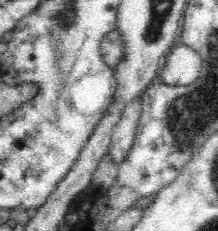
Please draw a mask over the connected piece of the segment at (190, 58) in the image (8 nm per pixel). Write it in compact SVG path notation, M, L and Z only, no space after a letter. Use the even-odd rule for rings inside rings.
M181 43L170 49L160 79L166 87L182 87L200 78L202 57Z

